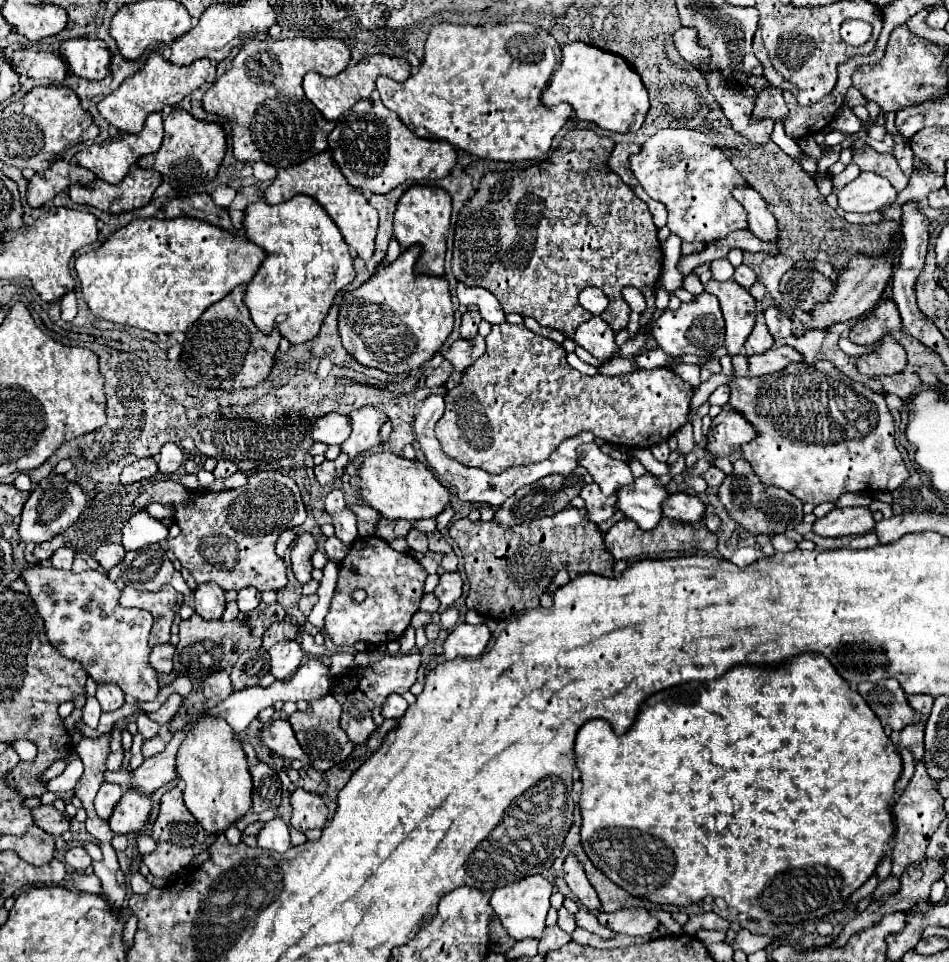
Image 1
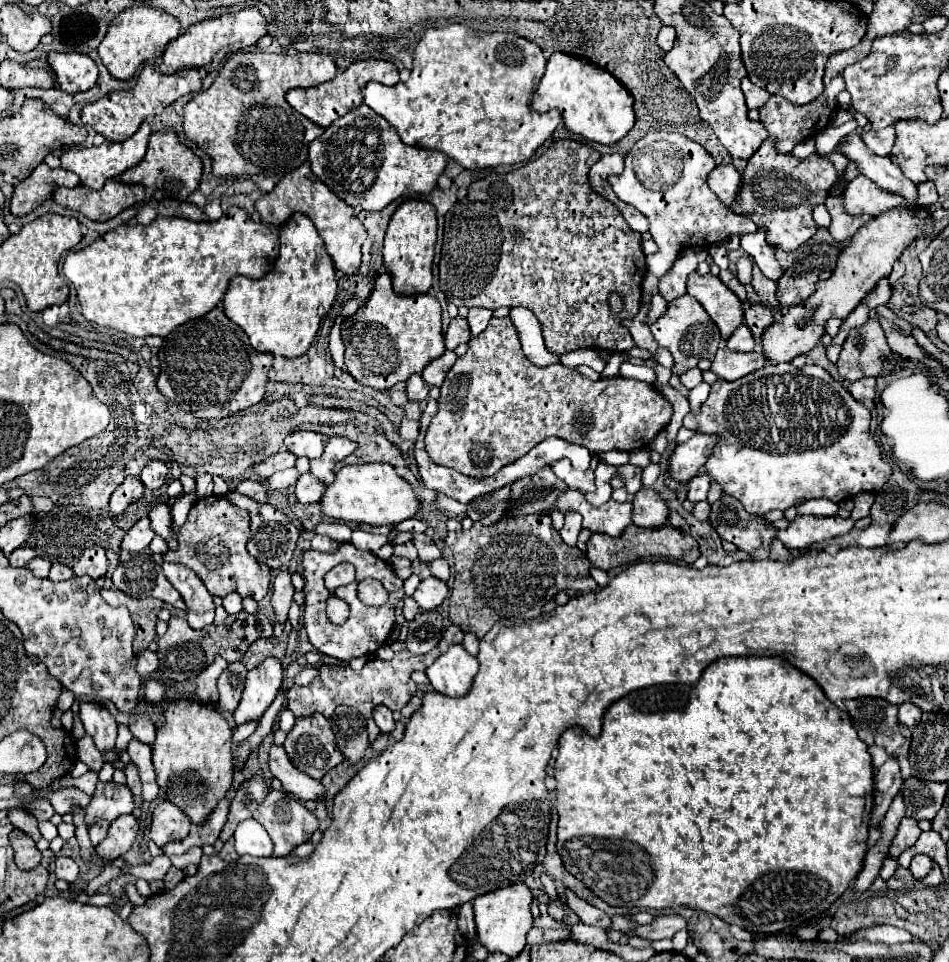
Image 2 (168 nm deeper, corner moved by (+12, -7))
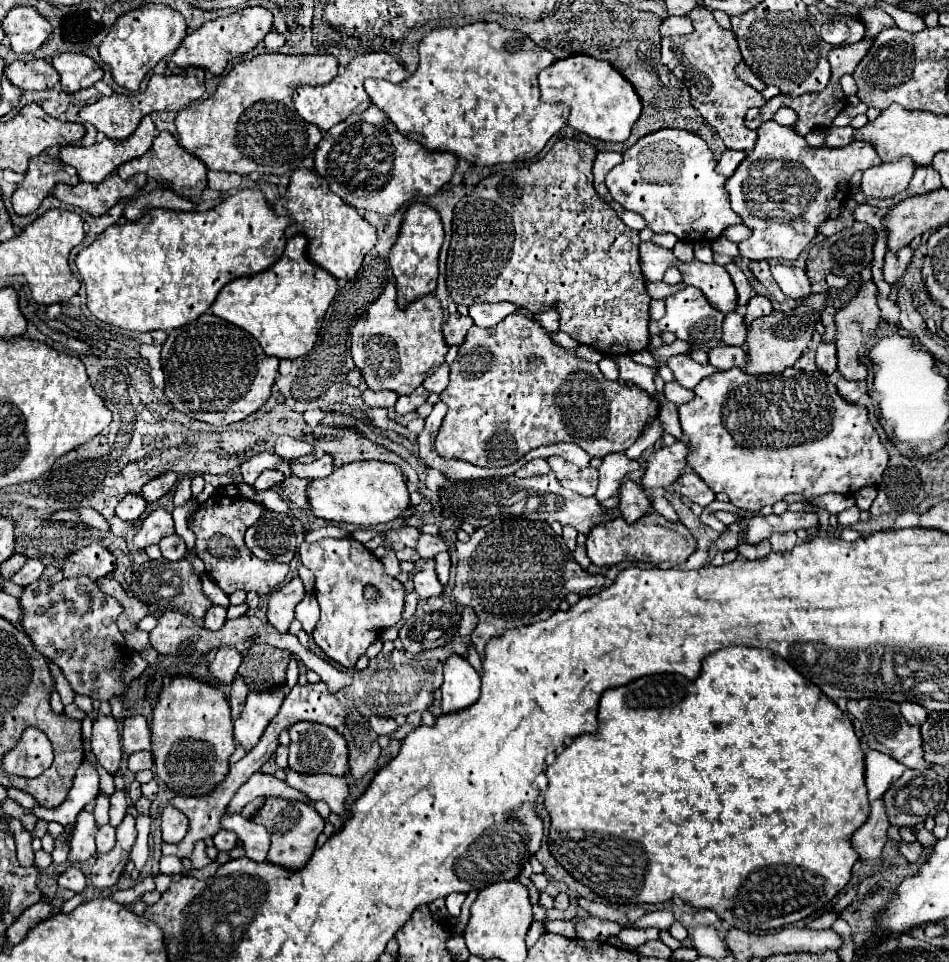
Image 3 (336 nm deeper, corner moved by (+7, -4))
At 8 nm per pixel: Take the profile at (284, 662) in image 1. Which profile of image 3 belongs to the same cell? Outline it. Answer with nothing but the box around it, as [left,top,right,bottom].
[234,686,284,752]

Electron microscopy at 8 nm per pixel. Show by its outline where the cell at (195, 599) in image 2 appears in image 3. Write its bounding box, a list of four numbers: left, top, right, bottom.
[204,606,226,630]

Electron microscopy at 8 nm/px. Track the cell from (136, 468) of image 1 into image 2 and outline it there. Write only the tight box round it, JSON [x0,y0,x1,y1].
[109,477,145,513]

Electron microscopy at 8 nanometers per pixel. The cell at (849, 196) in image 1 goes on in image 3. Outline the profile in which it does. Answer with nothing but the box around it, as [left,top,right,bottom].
[862,158,914,198]

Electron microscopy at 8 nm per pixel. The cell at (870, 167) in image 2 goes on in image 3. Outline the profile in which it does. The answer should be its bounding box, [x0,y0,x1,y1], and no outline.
[824,126,854,148]

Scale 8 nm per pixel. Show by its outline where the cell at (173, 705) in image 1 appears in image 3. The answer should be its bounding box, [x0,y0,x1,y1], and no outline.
[122,716,150,756]

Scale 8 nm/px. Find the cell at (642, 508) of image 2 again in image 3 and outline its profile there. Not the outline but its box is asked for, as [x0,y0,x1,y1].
[618,480,650,524]

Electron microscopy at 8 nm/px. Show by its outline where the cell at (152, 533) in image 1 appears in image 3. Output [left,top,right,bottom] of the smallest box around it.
[134,508,174,548]

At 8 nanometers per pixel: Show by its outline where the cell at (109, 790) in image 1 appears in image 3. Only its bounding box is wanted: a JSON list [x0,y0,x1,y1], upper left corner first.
[96,824,114,854]

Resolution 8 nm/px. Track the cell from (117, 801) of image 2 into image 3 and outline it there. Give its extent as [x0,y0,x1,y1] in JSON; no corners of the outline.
[68,810,96,862]

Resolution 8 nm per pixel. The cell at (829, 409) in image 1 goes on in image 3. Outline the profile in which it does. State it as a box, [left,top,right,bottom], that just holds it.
[678,368,888,512]

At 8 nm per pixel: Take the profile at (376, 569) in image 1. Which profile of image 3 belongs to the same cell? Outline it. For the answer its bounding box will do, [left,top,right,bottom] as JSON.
[298,538,404,670]

